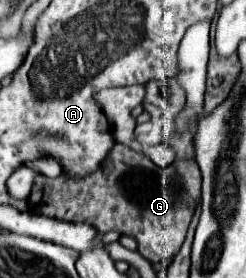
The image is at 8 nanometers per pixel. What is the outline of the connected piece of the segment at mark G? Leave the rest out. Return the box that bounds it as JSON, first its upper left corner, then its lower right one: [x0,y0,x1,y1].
[28,144,200,262]

